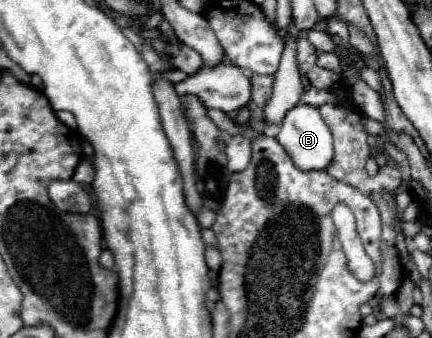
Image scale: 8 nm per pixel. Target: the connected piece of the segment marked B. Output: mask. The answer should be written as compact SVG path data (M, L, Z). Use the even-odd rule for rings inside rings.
M296 105L288 115L284 117L278 133L278 143L286 149L292 163L302 171L324 171L334 159L334 147L332 147L332 133L328 125L324 123L320 111L312 105Z

